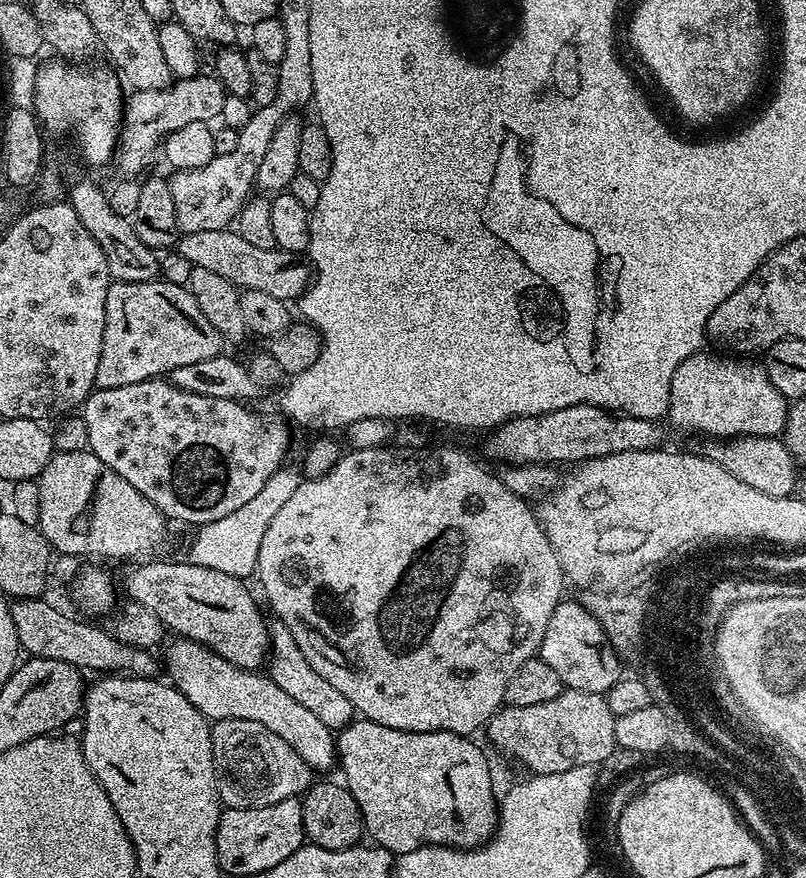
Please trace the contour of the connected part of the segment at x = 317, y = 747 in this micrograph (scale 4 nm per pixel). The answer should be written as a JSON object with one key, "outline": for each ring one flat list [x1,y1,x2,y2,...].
{"outline":[[176,638,173,641,172,645,169,643,163,649,165,652,162,655,166,672,168,668,167,679,205,718,212,722,230,718,242,718,242,722,258,722,266,726,266,730,278,734,278,738,282,738,286,746,291,746,302,758,302,762,306,762,317,773,337,767,336,736,333,729,322,726,322,721,312,711,294,702,294,698,290,698,286,690,280,689,271,676,260,670,234,666,226,662,226,658,193,640]]}

